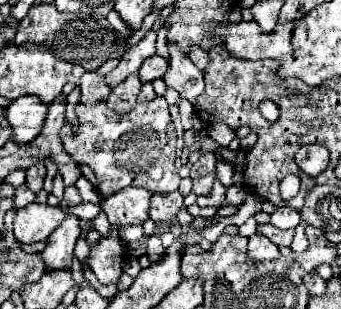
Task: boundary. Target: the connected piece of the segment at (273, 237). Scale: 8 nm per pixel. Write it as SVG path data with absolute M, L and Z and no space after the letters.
M269 223L269 225L257 225L257 233L269 237L269 241L273 241L273 243L279 245L279 247L289 247L291 241L293 241L293 231L277 229L277 227L273 227L271 223Z

